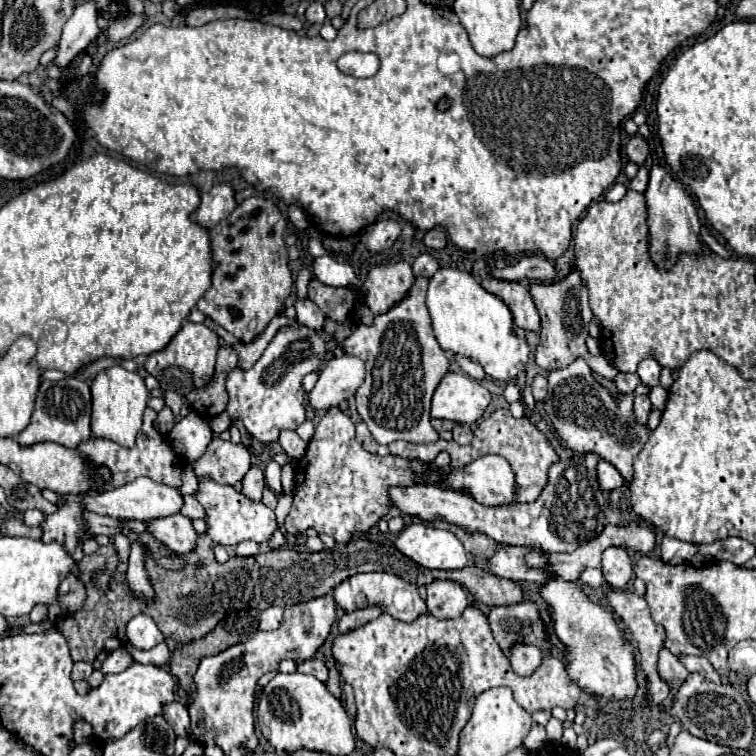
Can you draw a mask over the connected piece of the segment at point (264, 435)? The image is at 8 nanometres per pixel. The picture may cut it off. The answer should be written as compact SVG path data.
M296 323L282 327L268 343L262 357L252 369L232 369L226 379L226 391L230 395L226 413L232 421L242 421L248 433L262 445L278 441L278 435L286 429L296 431L306 421L306 397L302 379L308 373L318 373L324 365L326 343L318 331Z

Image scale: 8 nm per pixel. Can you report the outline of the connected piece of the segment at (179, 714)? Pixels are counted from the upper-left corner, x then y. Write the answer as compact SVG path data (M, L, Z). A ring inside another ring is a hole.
M170 703L164 707L164 719L172 725L174 733L178 737L188 737L192 739L190 735L190 715L188 715L188 709L182 705L182 703Z

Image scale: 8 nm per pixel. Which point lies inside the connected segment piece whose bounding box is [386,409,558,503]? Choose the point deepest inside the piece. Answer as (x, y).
(529, 451)

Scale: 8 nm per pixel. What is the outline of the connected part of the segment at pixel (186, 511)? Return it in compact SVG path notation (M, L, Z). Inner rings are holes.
M190 495L184 497L184 507L182 507L180 513L186 515L186 517L190 517L190 519L204 519L206 517L204 507L196 501L196 497L190 497Z

